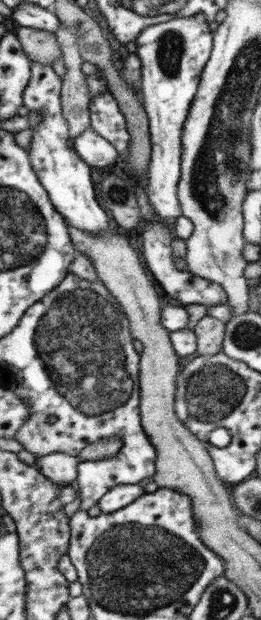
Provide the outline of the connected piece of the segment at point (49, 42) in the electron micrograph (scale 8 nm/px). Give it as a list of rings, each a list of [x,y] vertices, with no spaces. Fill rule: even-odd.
[[[21,26],[16,35],[32,62],[38,61],[52,65],[56,59],[62,57],[56,35],[50,31]]]

